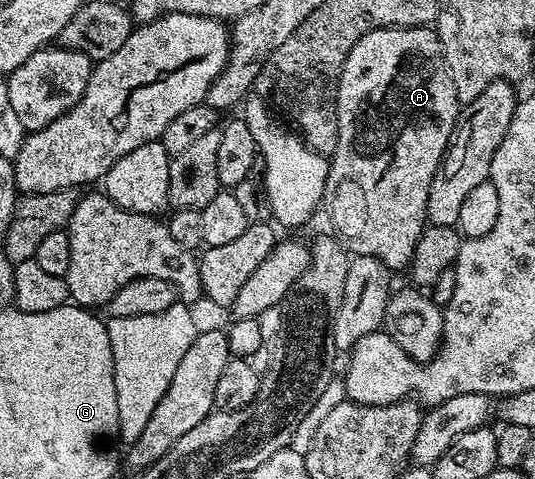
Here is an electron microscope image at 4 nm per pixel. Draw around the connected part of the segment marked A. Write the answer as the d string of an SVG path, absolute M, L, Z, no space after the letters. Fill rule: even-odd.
M433 26L429 27L381 27L372 33L364 33L356 45L348 53L344 61L344 69L340 73L338 82L338 144L332 158L329 160L330 172L326 182L326 194L324 196L324 212L330 218L333 234L342 242L342 246L350 252L351 256L367 255L376 257L391 272L409 268L416 241L427 226L426 206L428 205L428 189L438 172L438 166L446 155L446 149L450 146L450 139L454 136L454 127L458 123L460 104L456 97L456 89L452 85L452 77L446 68L446 62L442 56L442 46L438 40L438 32Z

